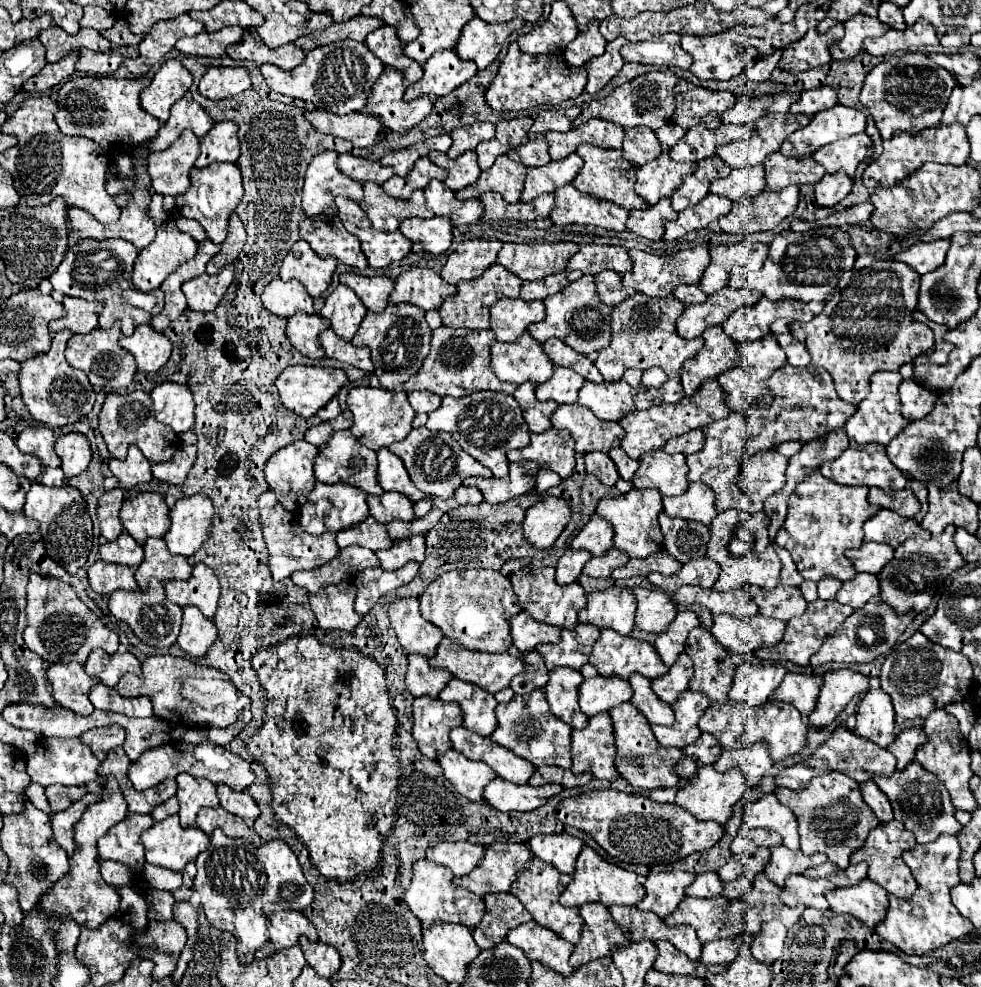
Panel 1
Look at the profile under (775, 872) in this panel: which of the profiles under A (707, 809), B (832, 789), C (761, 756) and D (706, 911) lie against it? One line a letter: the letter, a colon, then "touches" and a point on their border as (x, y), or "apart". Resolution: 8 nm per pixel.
A: apart
B: touches (813, 854)
C: apart
D: apart

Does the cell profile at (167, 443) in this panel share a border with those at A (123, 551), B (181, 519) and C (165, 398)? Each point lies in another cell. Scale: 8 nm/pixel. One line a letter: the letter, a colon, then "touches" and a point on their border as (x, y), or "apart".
A: apart
B: apart
C: touches (153, 410)

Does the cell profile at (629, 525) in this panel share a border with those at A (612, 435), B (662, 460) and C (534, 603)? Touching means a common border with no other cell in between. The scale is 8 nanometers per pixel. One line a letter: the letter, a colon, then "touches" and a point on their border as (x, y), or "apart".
A: apart
B: touches (650, 488)
C: apart

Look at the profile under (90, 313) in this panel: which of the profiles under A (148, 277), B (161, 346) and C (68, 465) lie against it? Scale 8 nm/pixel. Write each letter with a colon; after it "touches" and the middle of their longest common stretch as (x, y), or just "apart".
A: apart
B: apart
C: apart

